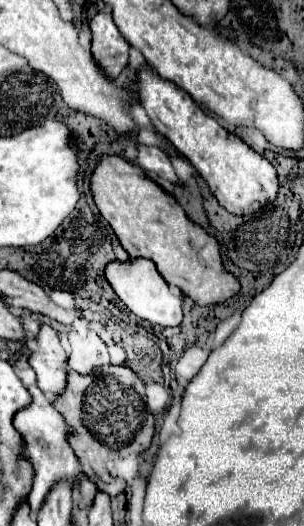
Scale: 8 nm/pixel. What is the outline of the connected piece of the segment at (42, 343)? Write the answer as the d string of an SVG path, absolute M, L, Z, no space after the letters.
M41 324L37 332L37 350L29 356L29 364L37 374L37 386L47 396L57 396L67 380L67 354L49 324Z

